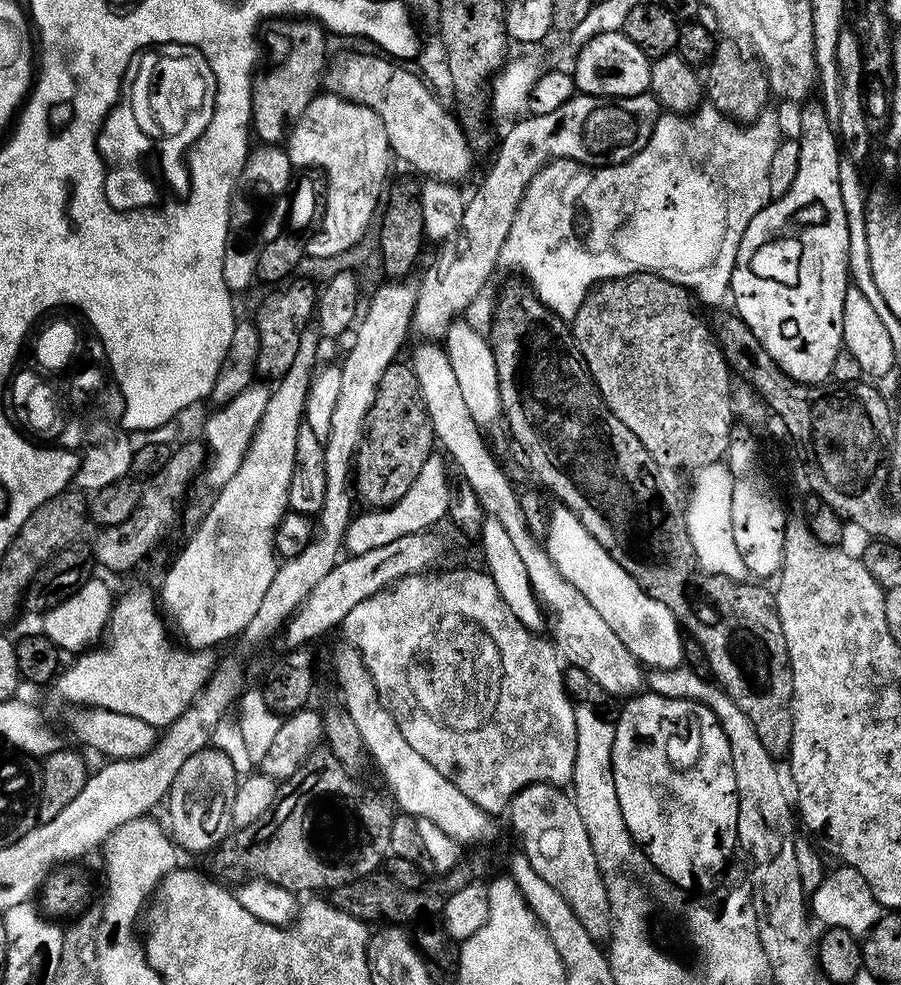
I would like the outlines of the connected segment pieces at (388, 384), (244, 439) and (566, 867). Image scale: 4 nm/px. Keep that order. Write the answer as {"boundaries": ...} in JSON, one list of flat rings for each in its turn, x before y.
{"boundaries":[[[400,363,389,365,378,382,354,457,354,496,368,510,394,506,394,502,410,490,426,458,434,455,432,423,422,402,416,372,411,363]],[[258,384,249,385,244,391,230,399,224,405,217,407,216,411,204,426,204,442,207,446,208,461,203,469,205,482,212,487,212,490,219,490,228,482,242,464,246,450,252,441,261,420,265,413,266,403,271,396,271,391]],[[531,784,524,787,511,800,508,807,509,814,513,828,524,835,522,852,528,857,534,872,546,880,569,903,575,917,582,922,587,933,595,941,607,941,612,935,612,911,608,901,608,891,604,885,604,876,600,871,596,856,592,853,592,839,584,828,582,818,576,814,573,797,554,784]]]}

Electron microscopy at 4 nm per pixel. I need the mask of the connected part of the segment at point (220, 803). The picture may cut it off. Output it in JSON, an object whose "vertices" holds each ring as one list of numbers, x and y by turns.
{"vertices":[[204,750,186,758,166,797,168,820,176,831,175,843,181,849,189,848,192,852,211,851,228,838,233,827,233,808,239,783,240,776,225,753]]}

